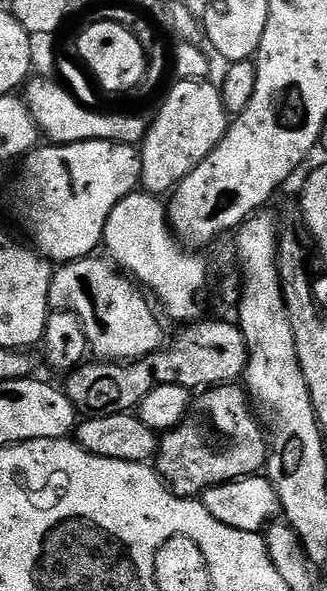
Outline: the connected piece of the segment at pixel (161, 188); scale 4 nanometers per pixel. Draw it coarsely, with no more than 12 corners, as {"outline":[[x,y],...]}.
{"outline":[[178,79],[139,145],[158,198],[219,146],[221,89]]}

